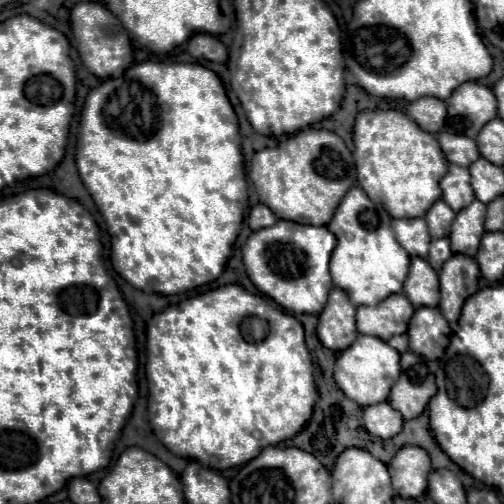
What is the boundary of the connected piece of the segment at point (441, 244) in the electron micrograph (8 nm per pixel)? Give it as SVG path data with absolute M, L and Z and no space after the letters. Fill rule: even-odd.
M440 238L440 240L432 240L430 242L430 252L428 252L428 262L432 264L432 268L436 272L440 272L442 264L452 256L452 250L450 250L450 244L448 244L448 238Z

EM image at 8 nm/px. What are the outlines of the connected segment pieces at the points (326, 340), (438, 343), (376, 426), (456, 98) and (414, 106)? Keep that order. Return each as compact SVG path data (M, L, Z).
M332 288L316 332L322 346L336 352L348 348L348 344L356 340L356 306L350 304L348 296L340 288Z
M416 308L408 324L410 350L420 356L428 356L428 360L444 356L450 334L452 330L438 308Z
M380 402L374 406L364 408L364 424L366 430L372 436L378 436L382 440L394 438L398 432L402 432L402 416L396 412L388 402Z
M468 82L456 88L446 104L446 130L454 134L464 134L468 138L476 138L480 128L488 120L496 118L496 98L492 96L492 90L488 86L482 86L478 82Z
M424 96L420 100L414 100L408 106L408 116L420 124L426 132L440 132L446 118L446 104L442 100L436 100L432 96Z

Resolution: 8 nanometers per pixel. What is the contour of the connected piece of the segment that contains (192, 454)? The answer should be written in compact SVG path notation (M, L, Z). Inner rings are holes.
M228 284L228 286L211 289L208 292L196 295L196 298L180 302L176 308L164 310L162 314L158 314L150 322L148 338L150 338L150 346L146 342L146 352L150 352L150 356L148 356L150 360L146 362L146 378L148 378L148 390L150 390L150 396L148 396L148 418L150 418L150 426L152 426L154 434L156 434L156 438L176 456L182 456L182 458L188 456L188 458L192 458L192 460L196 460L196 462L212 468L212 470L228 470L232 466L246 464L248 460L252 460L252 456L258 456L262 448L276 446L282 440L288 440L288 438L296 436L296 432L300 432L300 428L312 416L312 408L314 408L314 402L318 398L318 392L316 392L316 384L314 384L312 358L310 358L310 352L308 352L308 348L304 344L304 328L302 328L302 324L296 318L292 318L290 314L286 314L280 308L272 306L270 302L266 302L266 298L256 296L256 294L252 296L250 292L246 292L238 284ZM248 316L258 316L258 318L268 322L268 334L258 342L248 342L240 334L240 324Z

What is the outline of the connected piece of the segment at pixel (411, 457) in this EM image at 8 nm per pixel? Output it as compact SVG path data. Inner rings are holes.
M404 446L388 464L392 486L402 498L418 498L426 492L430 456L418 446Z

